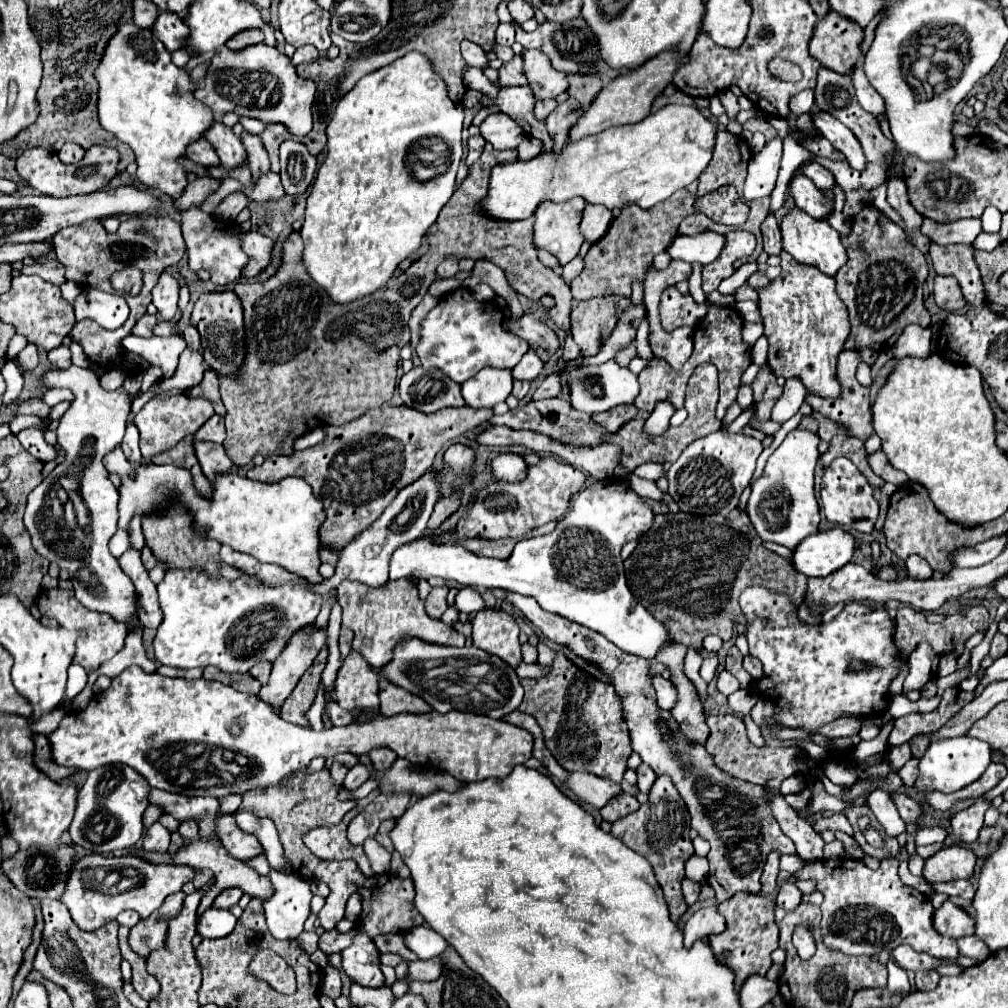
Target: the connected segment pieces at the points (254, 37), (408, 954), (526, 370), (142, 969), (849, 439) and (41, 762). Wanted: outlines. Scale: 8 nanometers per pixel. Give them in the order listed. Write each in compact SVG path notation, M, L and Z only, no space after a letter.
M247 30L247 32L241 32L237 38L231 38L227 42L227 48L231 50L243 50L247 46L253 46L257 42L265 42L265 36L261 30Z
M379 934L373 940L375 940L375 946L379 948L379 952L393 952L393 954L399 954L401 958L405 958L409 962L417 960L417 956L405 946L401 934Z
M529 350L521 358L521 362L513 368L513 378L515 380L527 380L527 382L531 382L531 380L539 378L541 370L543 370L543 362L539 358L533 358L533 350Z
M120 926L118 929L118 939L121 955L123 959L127 960L131 968L133 968L133 986L135 990L145 998L155 998L157 990L159 990L159 982L149 974L146 970L146 960L136 954L128 944L128 935L130 929L126 926Z
M841 434L841 436L835 436L831 440L831 446L827 450L827 454L821 456L821 462L823 466L829 466L835 458L839 456L845 456L849 458L861 474L865 474L865 478L869 480L871 486L877 486L877 476L873 474L873 470L869 468L867 464L867 452L865 452L865 446L863 446L863 440L855 438L855 436L847 436L847 434Z
M33 734L33 744L35 744L35 750L33 750L33 766L47 774L51 780L63 780L63 778L69 778L71 774L75 774L77 770L73 768L63 768L63 766L57 766L51 758L51 746L49 746L49 740L45 734Z

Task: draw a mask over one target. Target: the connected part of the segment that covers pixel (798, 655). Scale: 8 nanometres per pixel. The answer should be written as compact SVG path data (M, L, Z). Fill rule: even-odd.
M749 586L741 592L739 598L741 610L747 618L747 640L749 654L759 658L763 664L763 680L755 680L751 692L769 698L773 702L773 716L767 718L761 726L761 734L765 740L775 738L773 726L783 728L805 728L819 730L823 724L829 724L837 718L857 716L857 718L873 718L879 712L887 712L889 706L889 684L899 674L903 666L901 650L895 646L895 622L883 608L871 608L863 602L847 602L839 616L835 616L829 624L809 626L797 618L797 608L791 604L789 596L767 590L763 586ZM861 660L869 664L869 670L851 670L849 662Z

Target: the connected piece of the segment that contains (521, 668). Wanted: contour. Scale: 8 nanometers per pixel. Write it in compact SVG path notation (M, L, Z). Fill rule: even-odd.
M519 662L519 666L515 668L515 672L517 672L517 676L519 678L537 678L537 674L547 674L549 672L549 668L543 668L543 666L539 666L539 664L525 664L525 662Z

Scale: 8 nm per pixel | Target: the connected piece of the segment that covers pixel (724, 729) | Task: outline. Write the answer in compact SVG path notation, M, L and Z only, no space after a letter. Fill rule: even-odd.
M713 714L713 716L707 716L707 726L711 728L711 736L707 738L705 748L713 756L715 766L719 766L725 774L729 774L733 778L753 782L763 788L777 790L781 786L781 782L793 774L803 774L807 778L807 782L819 780L823 776L825 760L813 760L799 746L789 746L789 748L773 748L773 746L757 748L757 746L753 746L747 738L745 724L737 716Z

